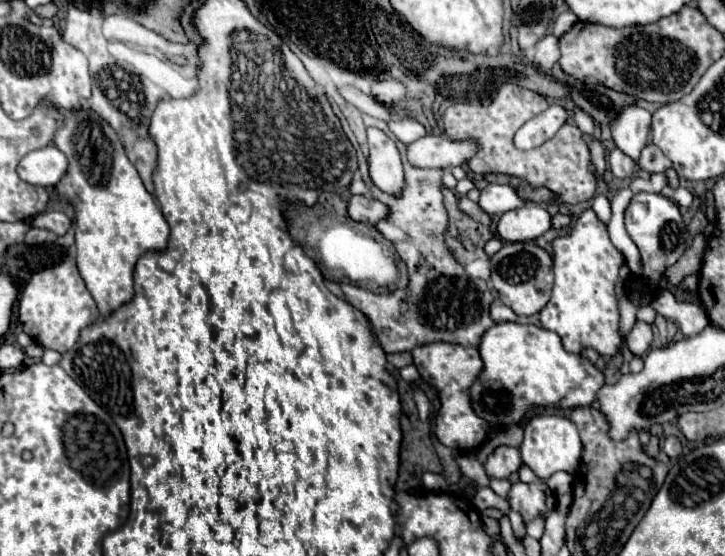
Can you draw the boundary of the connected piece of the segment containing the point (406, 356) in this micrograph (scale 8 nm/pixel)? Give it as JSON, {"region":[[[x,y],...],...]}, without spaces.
{"region":[[[403,351],[403,353],[391,353],[391,355],[387,355],[387,361],[389,361],[391,365],[395,365],[397,369],[401,369],[401,367],[411,365],[411,363],[413,363],[413,357],[411,357],[411,353]]]}

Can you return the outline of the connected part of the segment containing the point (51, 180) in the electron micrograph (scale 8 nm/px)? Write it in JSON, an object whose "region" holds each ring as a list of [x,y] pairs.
{"region":[[[53,145],[27,153],[17,167],[19,177],[25,183],[41,187],[55,187],[55,183],[65,175],[65,171],[67,157]]]}

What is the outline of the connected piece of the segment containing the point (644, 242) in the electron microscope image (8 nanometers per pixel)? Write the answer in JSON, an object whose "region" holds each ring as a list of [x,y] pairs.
{"region":[[[637,193],[625,211],[625,227],[641,251],[643,275],[649,277],[649,283],[657,287],[663,271],[673,265],[689,245],[689,233],[677,203],[659,193]]]}

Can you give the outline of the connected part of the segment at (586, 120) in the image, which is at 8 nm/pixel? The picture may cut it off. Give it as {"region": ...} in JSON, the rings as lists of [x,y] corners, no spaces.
{"region":[[[575,109],[573,117],[575,117],[575,123],[577,123],[577,127],[579,127],[583,133],[586,133],[587,135],[593,135],[593,131],[595,131],[595,123],[593,123],[593,119],[591,119],[587,113],[583,113],[583,111]]]}

